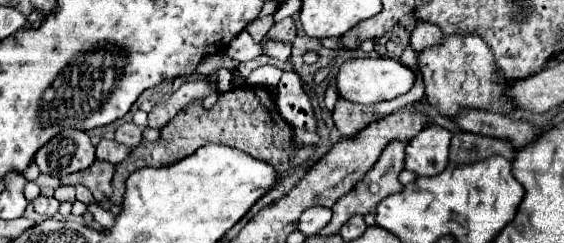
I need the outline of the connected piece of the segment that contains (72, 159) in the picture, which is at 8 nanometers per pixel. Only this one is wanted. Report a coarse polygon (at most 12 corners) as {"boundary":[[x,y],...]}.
{"boundary":[[60,131],[34,157],[54,177],[84,171],[96,155],[90,137]]}

